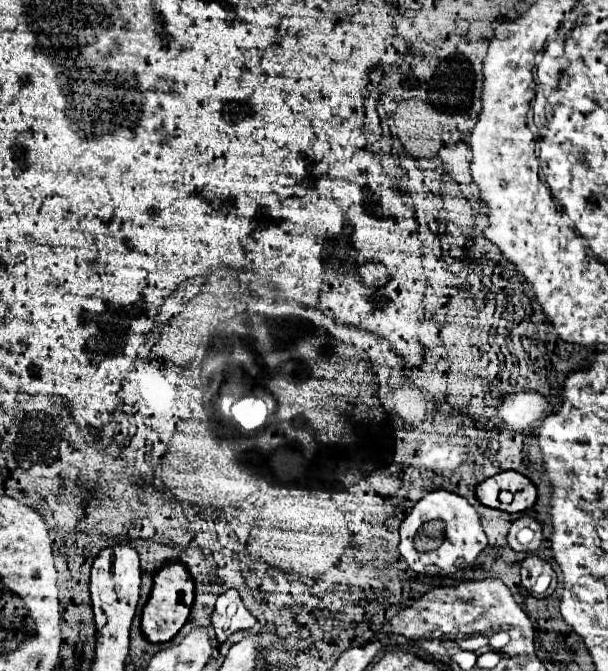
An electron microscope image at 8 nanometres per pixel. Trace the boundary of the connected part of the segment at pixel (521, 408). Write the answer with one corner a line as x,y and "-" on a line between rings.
538,392
508,394
502,398
502,406
498,408
498,414
504,418
504,422
518,430
528,428
532,422
546,418
550,412
550,402

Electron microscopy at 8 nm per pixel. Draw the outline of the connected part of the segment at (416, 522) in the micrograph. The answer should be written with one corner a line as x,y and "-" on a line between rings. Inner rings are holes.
434,490
434,492
428,492
420,502
416,502
412,512
406,514
406,518
400,526
398,552
408,562
408,566
418,574
452,576
454,572
468,568
478,558
478,554
486,548
486,544
488,544
488,540
486,540
486,534
480,524
480,514
474,510
474,506
470,506
470,502
466,498
456,496
452,492
-
432,520
444,522
444,544
436,552
418,552
414,548
416,532
420,530
420,526
424,522
432,522

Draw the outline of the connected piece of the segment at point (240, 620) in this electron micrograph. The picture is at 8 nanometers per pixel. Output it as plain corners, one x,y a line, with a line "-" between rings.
226,590
222,596
218,596
210,622
216,632
216,642
224,644
234,632
250,630
256,624
256,618
246,610
236,590

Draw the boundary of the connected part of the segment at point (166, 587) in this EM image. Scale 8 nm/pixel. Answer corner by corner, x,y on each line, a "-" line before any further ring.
170,562
162,570
158,570
156,576
154,576
152,596
150,596
150,600
148,600
148,604
144,606
144,612
142,612
140,630
142,630
144,638
152,644
170,642
180,632
180,628
186,624
192,600
194,600
194,582
192,582
184,564

